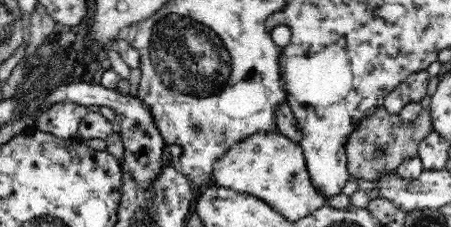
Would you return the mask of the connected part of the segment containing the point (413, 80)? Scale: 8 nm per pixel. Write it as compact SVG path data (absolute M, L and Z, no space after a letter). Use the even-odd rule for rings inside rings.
M418 70L416 73L411 73L386 96L383 103L386 111L399 115L408 103L422 101L426 97L426 88L430 76L427 70Z

